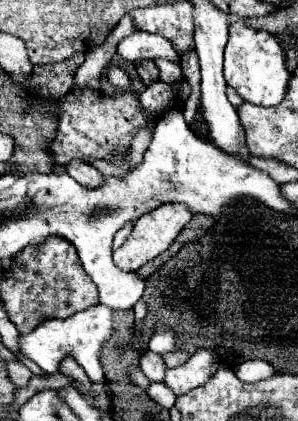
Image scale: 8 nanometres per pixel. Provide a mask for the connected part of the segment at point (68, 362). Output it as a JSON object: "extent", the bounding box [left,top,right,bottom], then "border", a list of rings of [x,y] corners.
{"extent":[60,358,90,388],"border":[[[64,358],[62,364],[60,364],[60,372],[72,376],[72,378],[76,380],[78,386],[82,386],[82,388],[90,388],[90,380],[88,380],[86,372],[76,364],[76,360],[72,360],[72,358]]]}

